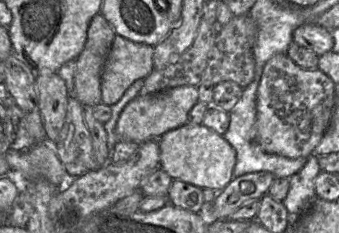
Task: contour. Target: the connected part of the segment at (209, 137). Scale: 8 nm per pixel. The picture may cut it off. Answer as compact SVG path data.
M185 124L166 132L157 139L160 149L160 168L173 179L181 180L201 189L222 191L234 178L236 151L222 135L203 124Z

